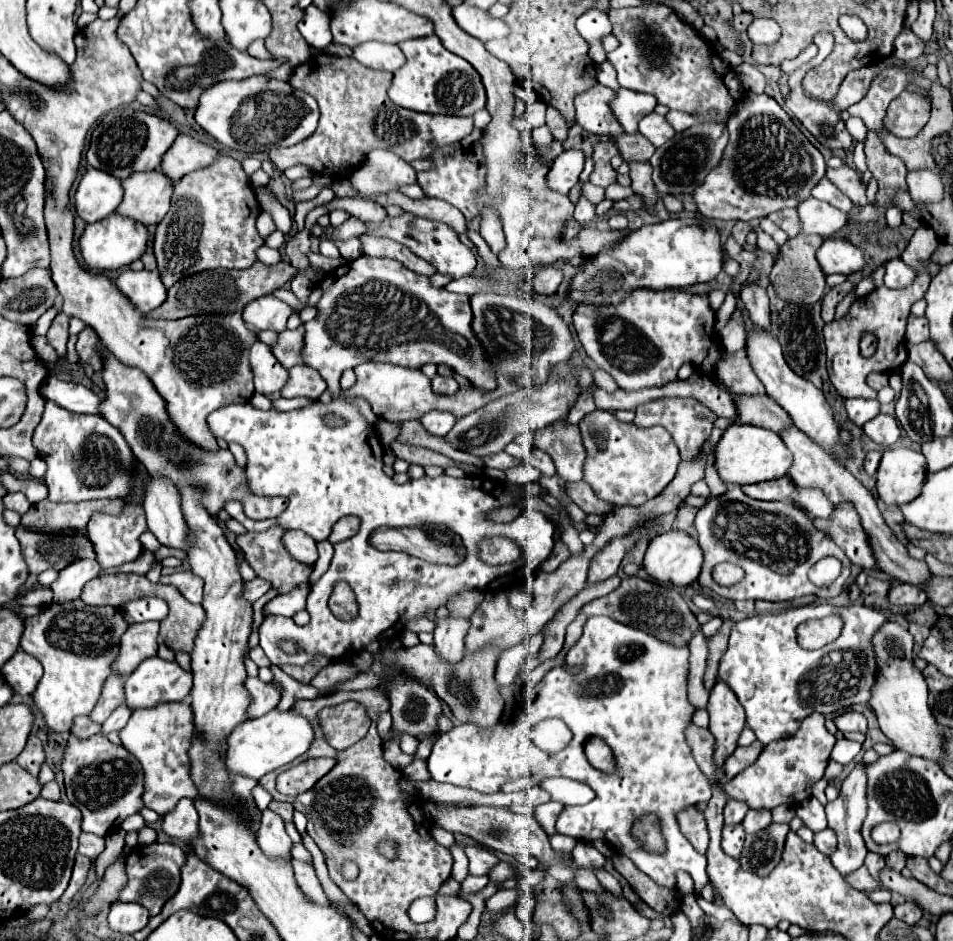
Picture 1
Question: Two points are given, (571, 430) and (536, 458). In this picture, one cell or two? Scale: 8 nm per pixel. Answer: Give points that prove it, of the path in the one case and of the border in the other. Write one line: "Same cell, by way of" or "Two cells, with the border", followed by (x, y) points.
Two cells, with the border (536, 446), (550, 455), (550, 458), (553, 460), (553, 463), (556, 467), (556, 473)

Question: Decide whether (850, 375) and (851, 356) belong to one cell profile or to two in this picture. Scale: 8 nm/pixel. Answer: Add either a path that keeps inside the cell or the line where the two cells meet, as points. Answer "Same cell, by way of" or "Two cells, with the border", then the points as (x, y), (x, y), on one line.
Same cell, by way of (851, 372)

